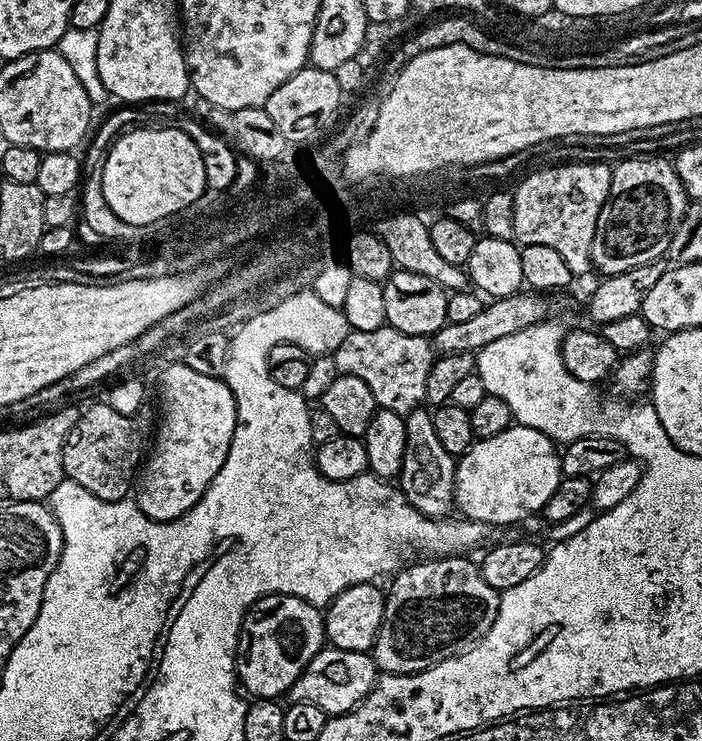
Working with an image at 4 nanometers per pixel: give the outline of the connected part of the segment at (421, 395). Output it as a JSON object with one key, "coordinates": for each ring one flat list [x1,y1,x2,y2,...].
{"coordinates":[[385,324,378,330,350,330,342,344,333,349,332,357,337,373,358,377,366,382,374,394,377,407,404,416,421,407,427,399,426,378,429,377,436,352,429,337,402,334,397,328]]}

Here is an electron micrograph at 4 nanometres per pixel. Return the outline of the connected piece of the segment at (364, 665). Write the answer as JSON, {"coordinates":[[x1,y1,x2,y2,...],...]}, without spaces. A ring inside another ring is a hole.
{"coordinates":[[325,646,300,671,300,676,286,692,292,702,303,702,318,706,329,717,351,712,371,692,378,679,378,669,368,652,347,652,341,648]]}

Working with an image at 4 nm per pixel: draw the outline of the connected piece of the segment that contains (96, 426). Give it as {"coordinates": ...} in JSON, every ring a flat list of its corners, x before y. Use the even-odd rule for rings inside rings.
{"coordinates":[[96,404,89,412,85,411,76,423,68,441,64,443,64,475,69,480,78,482,85,490,90,490,94,498,103,500,123,500,133,491,134,481,138,476,138,469,142,464,140,444,132,433,132,424,123,416,123,411,115,412,108,404]]}

